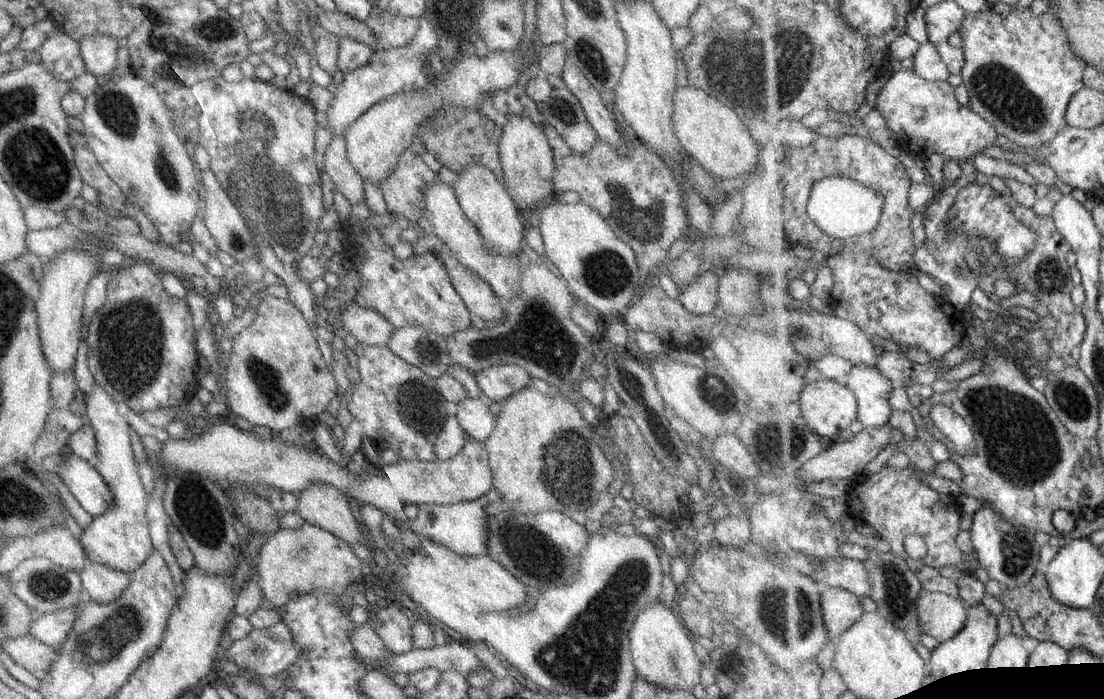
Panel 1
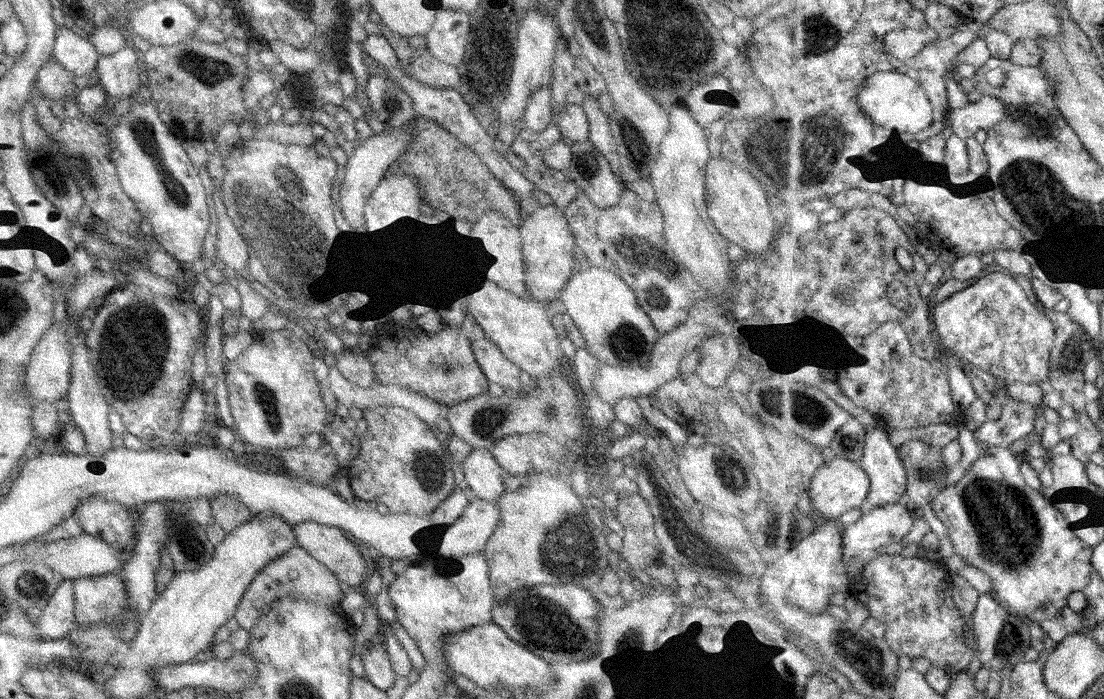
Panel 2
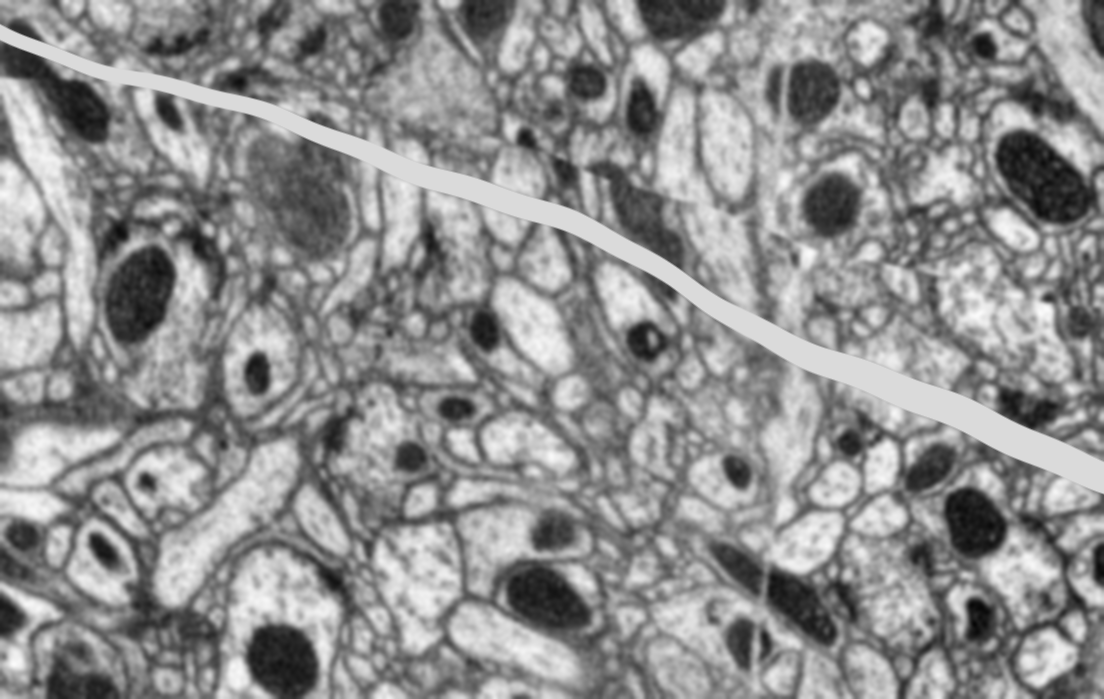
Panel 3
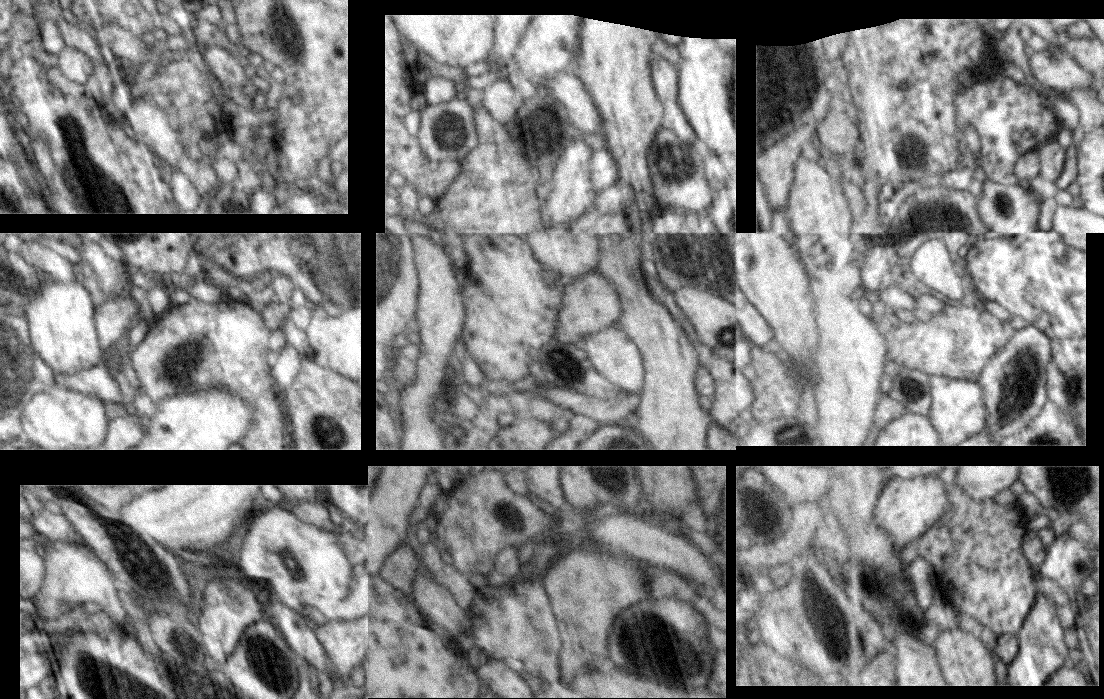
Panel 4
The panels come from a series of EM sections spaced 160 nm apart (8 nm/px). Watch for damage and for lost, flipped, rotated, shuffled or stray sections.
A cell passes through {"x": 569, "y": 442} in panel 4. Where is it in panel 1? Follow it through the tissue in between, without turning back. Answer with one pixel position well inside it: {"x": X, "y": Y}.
{"x": 474, "y": 419}

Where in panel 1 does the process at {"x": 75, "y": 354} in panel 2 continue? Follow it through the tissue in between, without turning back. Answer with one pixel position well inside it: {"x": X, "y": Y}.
{"x": 120, "y": 539}

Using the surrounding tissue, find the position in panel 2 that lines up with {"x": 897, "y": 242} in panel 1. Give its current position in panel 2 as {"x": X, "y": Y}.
{"x": 909, "y": 332}

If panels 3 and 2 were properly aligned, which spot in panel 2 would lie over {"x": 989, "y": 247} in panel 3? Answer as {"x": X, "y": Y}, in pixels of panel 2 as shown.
{"x": 1012, "y": 278}

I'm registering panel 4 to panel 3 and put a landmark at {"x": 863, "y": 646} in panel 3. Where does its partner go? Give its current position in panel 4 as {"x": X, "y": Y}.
{"x": 965, "y": 632}

